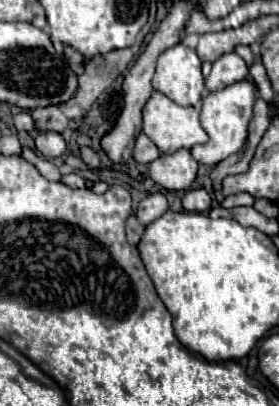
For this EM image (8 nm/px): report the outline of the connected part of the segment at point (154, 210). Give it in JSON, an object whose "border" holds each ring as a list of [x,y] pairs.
{"border":[[[151,194],[139,202],[137,218],[143,226],[149,226],[155,218],[163,216],[167,212],[167,198],[163,194]]]}

